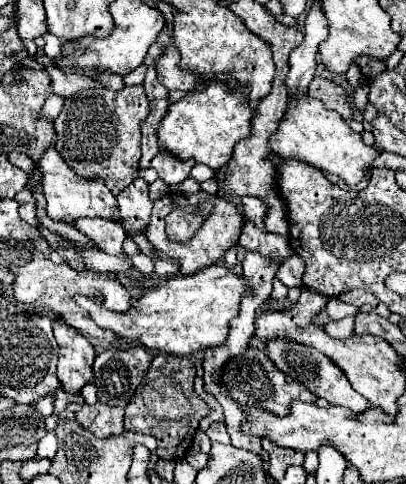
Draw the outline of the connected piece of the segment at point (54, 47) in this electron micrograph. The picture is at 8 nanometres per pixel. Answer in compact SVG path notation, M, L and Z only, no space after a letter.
M46 33L42 38L46 42L46 45L43 48L46 56L51 59L62 56L60 41L57 37L50 33Z

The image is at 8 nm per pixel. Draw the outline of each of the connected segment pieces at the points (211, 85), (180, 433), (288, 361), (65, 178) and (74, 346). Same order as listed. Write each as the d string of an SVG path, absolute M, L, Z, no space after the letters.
M209 81L203 91L193 91L187 93L181 101L169 105L169 111L165 119L159 125L159 147L167 149L169 153L177 155L179 159L187 161L193 159L195 163L205 163L211 169L219 169L229 163L233 155L233 147L249 137L251 133L251 123L253 123L253 107L249 105L249 87L239 85L239 83L227 83L227 81Z
M157 353L149 373L143 377L133 399L125 407L125 429L149 433L157 439L157 457L177 461L187 455L199 421L211 413L211 407L193 389L195 365L187 357L169 357Z
M275 337L273 341L267 341L265 351L267 351L267 357L275 363L277 369L287 373L295 381L305 383L311 393L315 393L317 397L327 399L331 405L343 405L343 407L351 409L353 413L361 413L369 407L365 397L361 397L361 393L357 393L349 385L349 379L345 377L345 373L341 373L341 369L337 369L337 365L333 365L329 361L329 357L321 355L321 351L317 351L313 347L307 347L307 345L297 345L295 341L285 341L281 337Z
M47 149L39 161L39 167L43 171L43 195L47 199L47 215L53 221L61 221L67 225L75 225L75 221L81 217L103 217L111 221L121 221L121 215L117 213L115 195L109 191L105 181L77 177L77 173L73 173L73 169L65 165L57 149Z
M53 315L53 333L61 347L57 363L57 377L61 387L69 393L79 393L81 387L93 377L91 367L95 349L81 333L65 325L65 321L61 321L57 315Z

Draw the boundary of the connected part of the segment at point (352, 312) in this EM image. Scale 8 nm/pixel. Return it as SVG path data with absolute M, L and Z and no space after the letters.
M329 301L327 303L327 307L325 307L325 311L327 311L327 315L329 315L329 319L333 319L333 321L339 321L339 319L345 319L345 317L355 317L357 313L359 313L359 307L355 307L355 305L349 305L349 303L343 303L343 301Z

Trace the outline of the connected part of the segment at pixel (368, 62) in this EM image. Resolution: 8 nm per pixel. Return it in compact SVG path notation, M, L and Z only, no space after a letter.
M359 57L357 59L357 65L361 69L361 73L367 77L367 79L373 79L377 77L379 73L385 71L385 61L377 61L373 57Z

